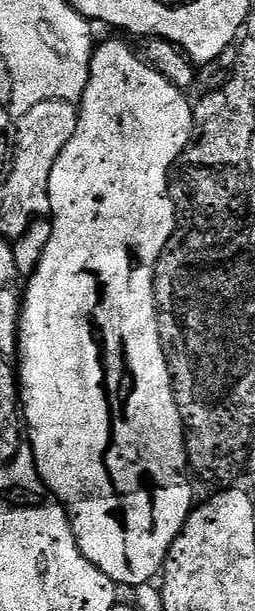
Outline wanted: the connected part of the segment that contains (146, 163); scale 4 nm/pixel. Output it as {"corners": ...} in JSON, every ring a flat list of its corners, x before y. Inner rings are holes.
{"corners":[[107,40,103,45,101,43,94,49,91,58,91,69,89,70,88,86,84,90,81,103,78,105,78,120,76,122,76,132,72,134,68,144,60,152,55,165,52,166,52,172,46,175,48,180,47,192,51,199,51,210,49,215,49,227,51,230,51,237,45,246,45,254,41,254,41,262,37,266,37,270,26,281,27,296,22,297,21,311,19,313,19,347,17,349,17,387,19,389,19,399,21,401,21,416,27,424,31,427,31,441,29,447,31,449,31,456,35,459,35,469,39,472,39,479,43,481,48,492,59,501,67,510,67,521,71,524,71,529,75,535,77,546,81,550,81,554,93,566,97,566,97,570,101,570,101,574,105,574,116,586,123,584,127,588,139,588,142,584,147,584,151,579,158,577,163,571,163,564,167,560,169,550,173,546,173,542,179,537,179,532,183,529,183,524,187,521,188,516,193,511,193,503,191,499,194,498,195,492,191,489,192,477,189,475,189,465,187,463,187,446,185,443,185,429,183,426,183,419,177,410,177,402,175,401,175,391,171,385,170,379,163,378,163,380,142,380,142,376,151,376,158,368,161,368,160,361,163,360,163,343,159,337,159,315,155,312,155,267,161,258,161,254,165,250,165,246,171,240,171,235,175,232,175,225,177,223,175,218,175,203,171,201,169,195,169,175,171,169,174,167,176,160,180,154,187,148,188,141,191,140,193,135,193,104,189,99,186,100,184,93,180,89,175,88,170,82,165,79,159,69,152,66,142,55,137,54,127,44,122,44,119,40]]}

